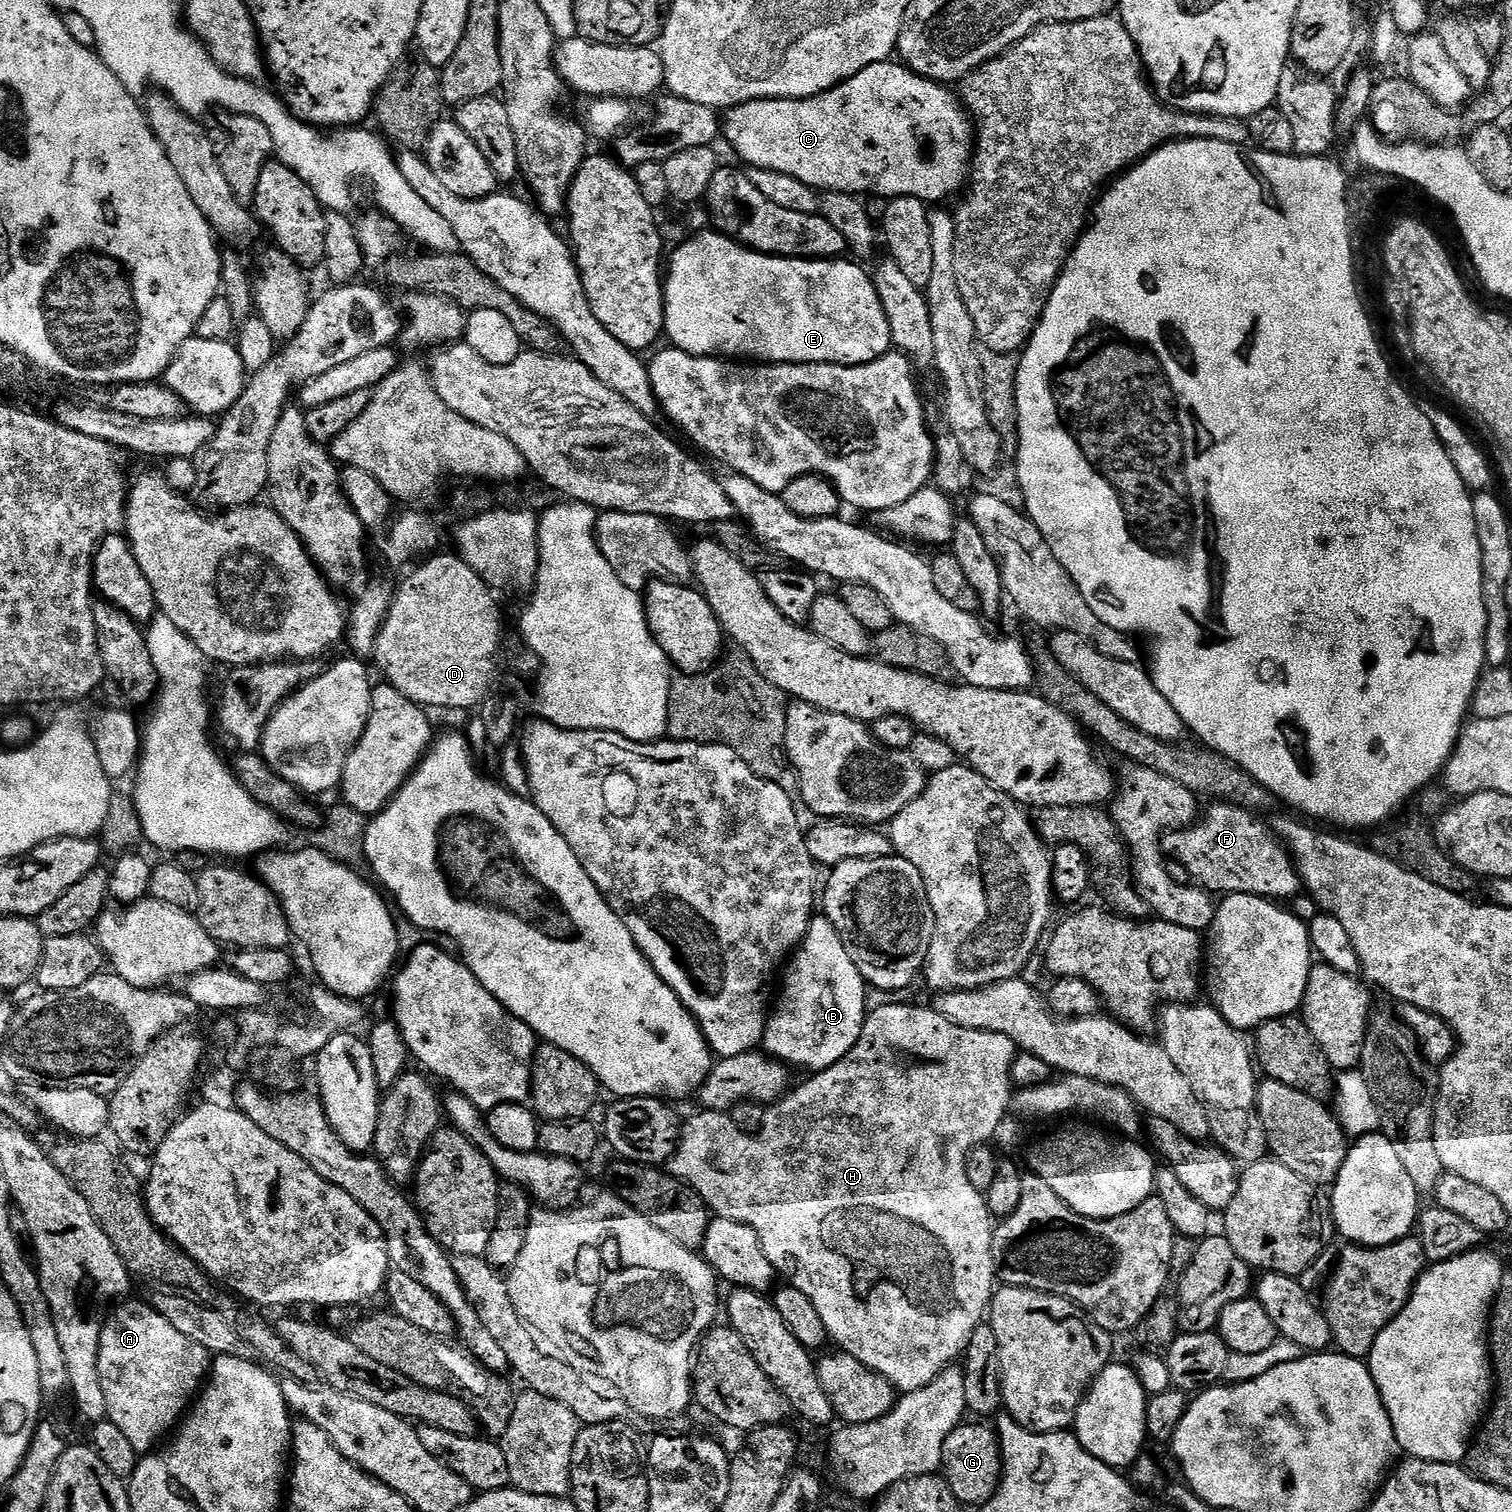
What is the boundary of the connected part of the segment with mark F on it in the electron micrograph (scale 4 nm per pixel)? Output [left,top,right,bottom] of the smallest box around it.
[1162,802,1302,902]

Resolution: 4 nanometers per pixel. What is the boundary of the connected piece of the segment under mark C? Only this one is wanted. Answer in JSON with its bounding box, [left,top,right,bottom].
[722,62,974,202]

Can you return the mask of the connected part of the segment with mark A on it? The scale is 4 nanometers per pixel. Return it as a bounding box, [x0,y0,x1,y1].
[100,1300,210,1454]

